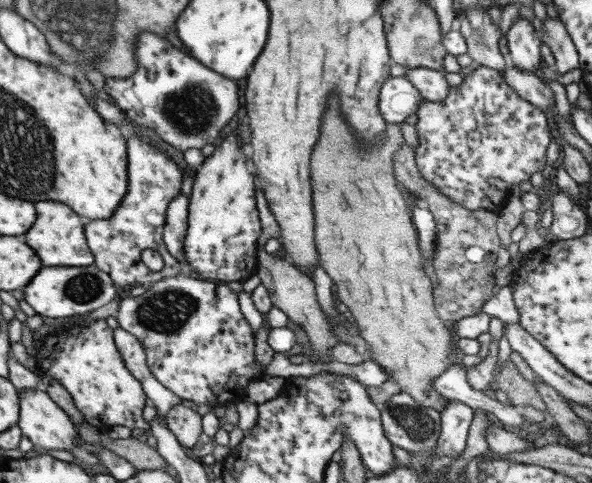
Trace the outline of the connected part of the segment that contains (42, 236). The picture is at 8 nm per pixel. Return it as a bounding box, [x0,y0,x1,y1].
[24,201,93,267]

